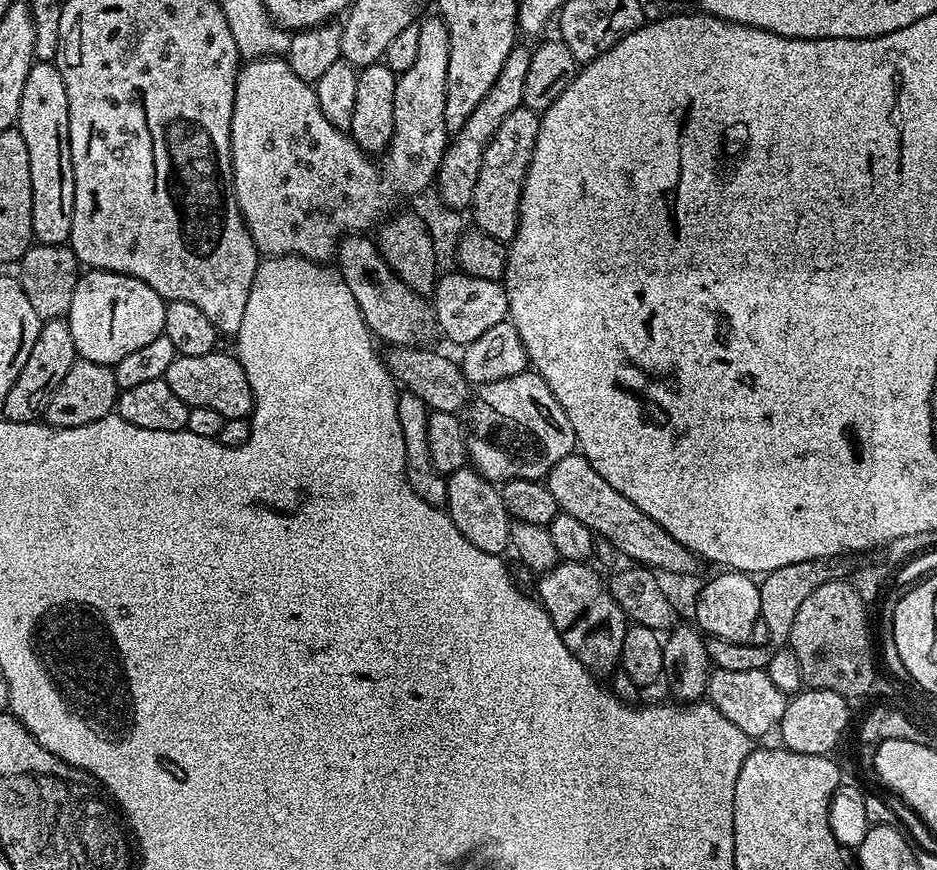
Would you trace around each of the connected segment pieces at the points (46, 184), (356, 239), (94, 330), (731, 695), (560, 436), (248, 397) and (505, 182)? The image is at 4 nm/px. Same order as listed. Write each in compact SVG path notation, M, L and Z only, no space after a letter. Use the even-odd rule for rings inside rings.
M33 63L30 74L26 74L26 86L22 86L22 102L18 127L22 138L26 138L26 151L30 154L30 182L32 183L32 235L42 244L68 244L72 234L72 215L74 214L74 166L70 158L70 122L68 121L68 99L66 98L66 82L62 82L62 74L55 63Z
M348 234L340 241L334 257L338 270L358 302L358 310L377 341L388 346L424 346L434 333L432 305L421 293L415 292L402 278L398 278L384 261L377 241L368 234Z
M85 271L74 286L74 298L70 298L66 317L77 357L109 366L122 362L126 354L164 335L165 303L157 292L138 278L117 272Z
M716 668L708 678L706 700L723 716L730 718L730 722L734 722L734 726L738 726L742 734L759 738L767 732L775 733L779 729L789 697L781 688L774 686L774 682L770 682L767 671Z
M525 370L522 374L514 374L510 378L502 378L498 382L479 385L467 405L466 439L468 441L468 459L471 467L481 472L487 480L503 482L505 480L539 480L543 481L548 472L562 458L573 455L577 451L574 426L570 426L570 418L562 406L558 406L558 398L546 386L546 382L535 370Z
M213 350L210 354L197 356L176 355L170 362L170 370L166 370L164 381L186 402L189 408L210 406L210 410L218 410L225 420L242 419L252 410L252 381L248 371L242 367L235 355L228 356L221 350Z
M515 108L498 126L495 136L484 147L482 170L478 170L478 186L470 205L470 213L476 219L475 227L496 240L511 242L520 221L520 195L540 129L540 116L533 108Z

